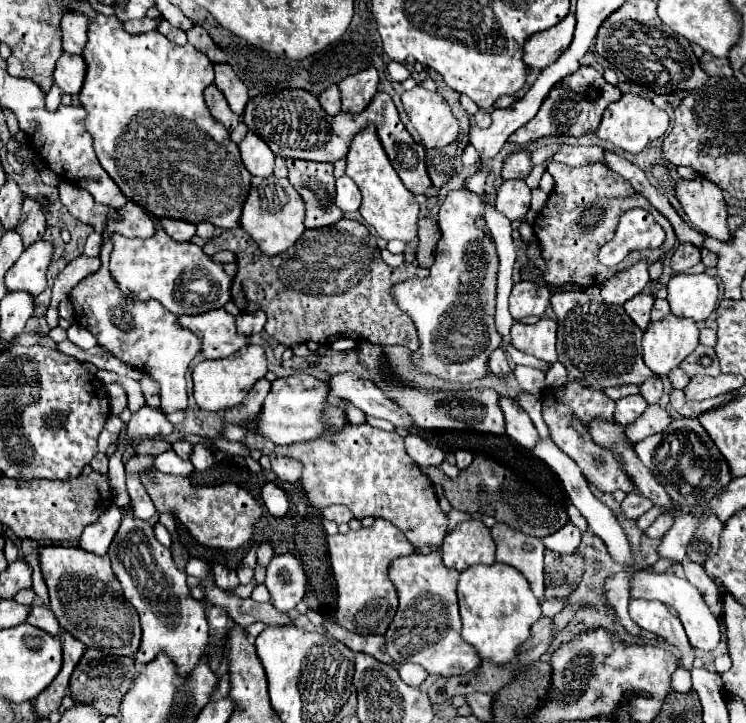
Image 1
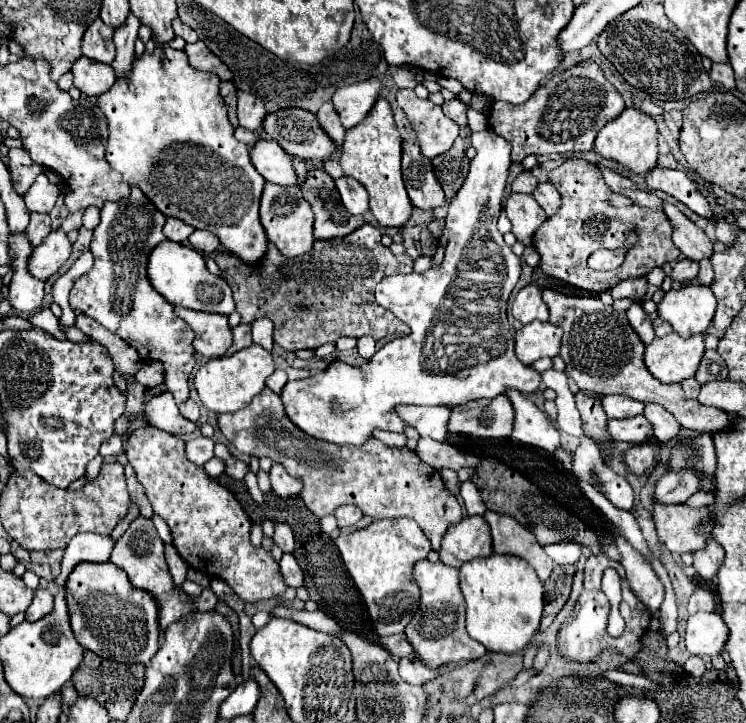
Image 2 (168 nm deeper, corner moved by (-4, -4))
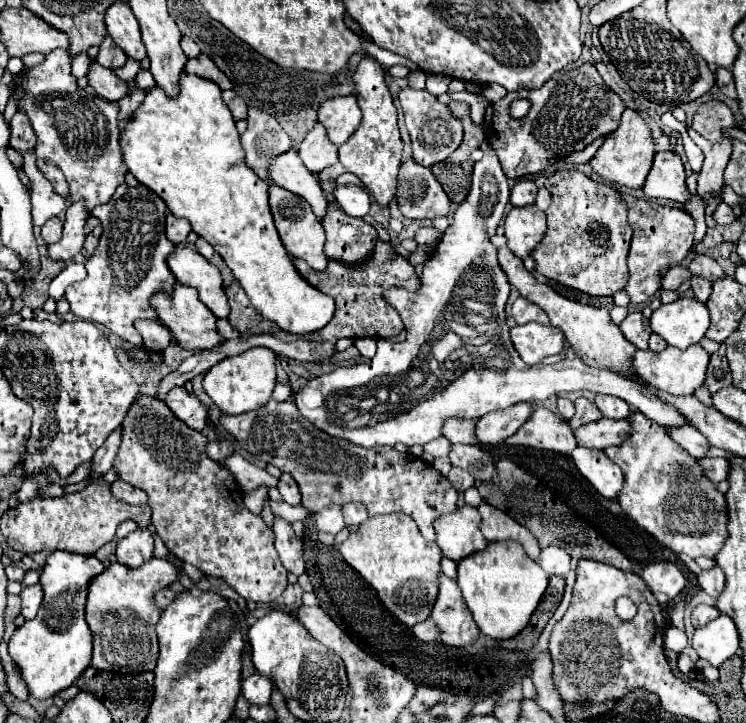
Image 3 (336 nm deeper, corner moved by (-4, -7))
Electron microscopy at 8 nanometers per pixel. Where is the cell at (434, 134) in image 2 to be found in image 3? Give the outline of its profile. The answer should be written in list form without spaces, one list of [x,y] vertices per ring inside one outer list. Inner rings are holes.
[[[404,88],[400,90],[398,96],[402,110],[404,110],[404,121],[409,136],[412,136],[412,158],[426,166],[432,168],[434,164],[446,160],[462,142],[464,130],[462,122],[450,112],[446,104],[440,104],[436,96],[432,96],[428,90],[416,90],[416,88]]]

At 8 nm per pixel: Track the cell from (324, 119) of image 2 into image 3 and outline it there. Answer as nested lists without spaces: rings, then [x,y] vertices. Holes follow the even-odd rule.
[[[316,124],[300,144],[300,158],[312,172],[320,172],[338,162],[338,148],[328,142],[324,126]]]

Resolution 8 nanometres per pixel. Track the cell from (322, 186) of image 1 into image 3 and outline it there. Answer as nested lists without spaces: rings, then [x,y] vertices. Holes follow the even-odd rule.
[[[330,204],[322,226],[326,230],[324,250],[330,260],[344,262],[344,266],[360,266],[372,256],[378,232],[364,218],[350,218],[336,204]]]

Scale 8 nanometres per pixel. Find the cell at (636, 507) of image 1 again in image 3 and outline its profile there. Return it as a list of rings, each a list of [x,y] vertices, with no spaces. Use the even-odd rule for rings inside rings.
[[[702,458],[700,460],[702,468],[704,468],[704,474],[708,474],[708,478],[712,478],[712,482],[722,482],[726,480],[728,476],[728,470],[730,470],[730,464],[726,458]]]

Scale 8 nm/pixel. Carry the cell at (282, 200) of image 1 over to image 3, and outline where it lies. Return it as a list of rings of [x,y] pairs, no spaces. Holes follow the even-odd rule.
[[[276,184],[270,186],[270,208],[274,214],[274,222],[278,228],[278,234],[286,246],[286,250],[304,262],[308,262],[310,268],[322,272],[328,266],[328,256],[324,254],[324,228],[320,220],[312,214],[312,208],[308,202]]]

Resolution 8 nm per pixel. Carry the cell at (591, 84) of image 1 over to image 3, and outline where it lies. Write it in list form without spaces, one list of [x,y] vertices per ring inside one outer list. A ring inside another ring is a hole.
[[[586,62],[578,68],[562,70],[562,76],[550,78],[538,90],[508,92],[502,100],[486,108],[484,130],[488,144],[498,154],[506,178],[518,180],[526,174],[534,174],[548,168],[556,160],[584,150],[598,136],[614,132],[620,124],[622,112],[624,102],[604,84],[594,64]],[[516,96],[530,98],[532,102],[528,116],[520,120],[514,120],[508,114],[508,104]]]

